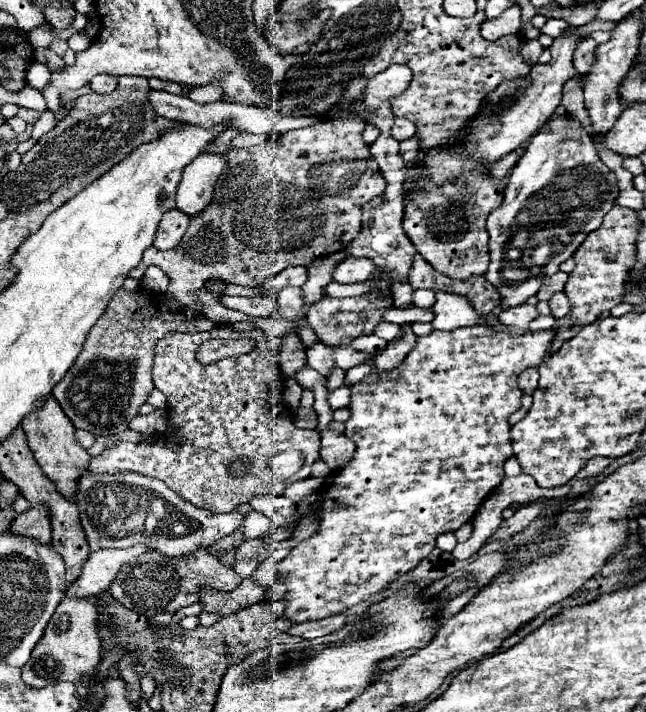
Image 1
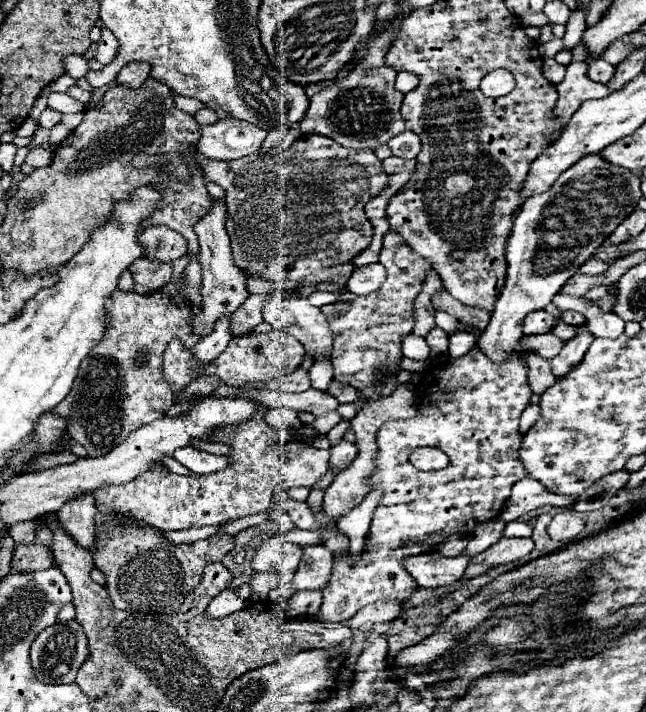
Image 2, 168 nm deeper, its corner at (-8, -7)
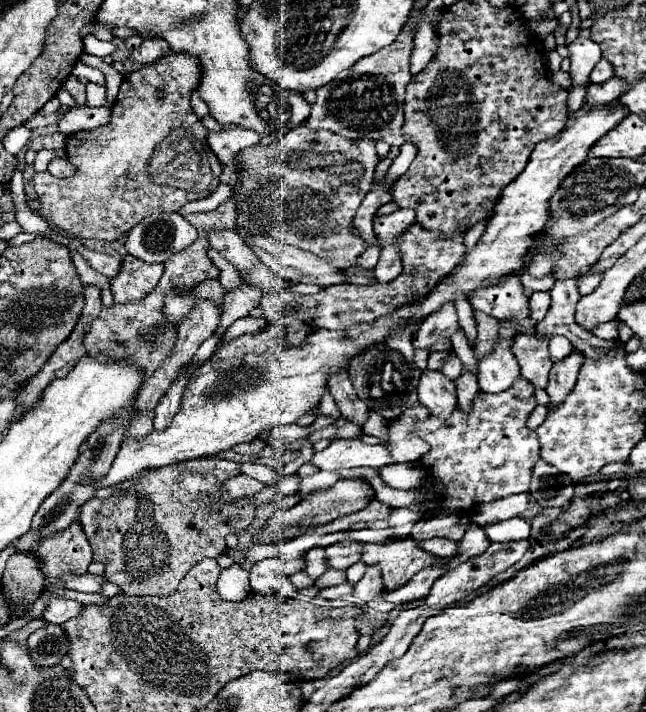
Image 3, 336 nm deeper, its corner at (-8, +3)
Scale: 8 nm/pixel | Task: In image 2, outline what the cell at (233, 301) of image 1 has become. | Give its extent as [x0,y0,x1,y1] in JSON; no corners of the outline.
[194,314,232,362]

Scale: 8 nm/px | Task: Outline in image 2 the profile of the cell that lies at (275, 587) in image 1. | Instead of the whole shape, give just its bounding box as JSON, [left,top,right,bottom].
[292,546,332,590]

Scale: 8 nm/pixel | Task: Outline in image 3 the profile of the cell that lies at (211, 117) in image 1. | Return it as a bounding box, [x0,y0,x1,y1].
[208,128,260,166]

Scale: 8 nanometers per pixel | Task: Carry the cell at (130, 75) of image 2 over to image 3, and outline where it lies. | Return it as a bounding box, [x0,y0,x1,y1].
[132,38,170,64]

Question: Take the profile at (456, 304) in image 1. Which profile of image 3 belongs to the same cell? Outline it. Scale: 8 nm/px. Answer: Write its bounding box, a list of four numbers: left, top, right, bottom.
[440,356,462,380]

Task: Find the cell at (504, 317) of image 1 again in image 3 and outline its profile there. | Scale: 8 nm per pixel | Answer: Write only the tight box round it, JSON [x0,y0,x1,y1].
[530,292,550,322]

